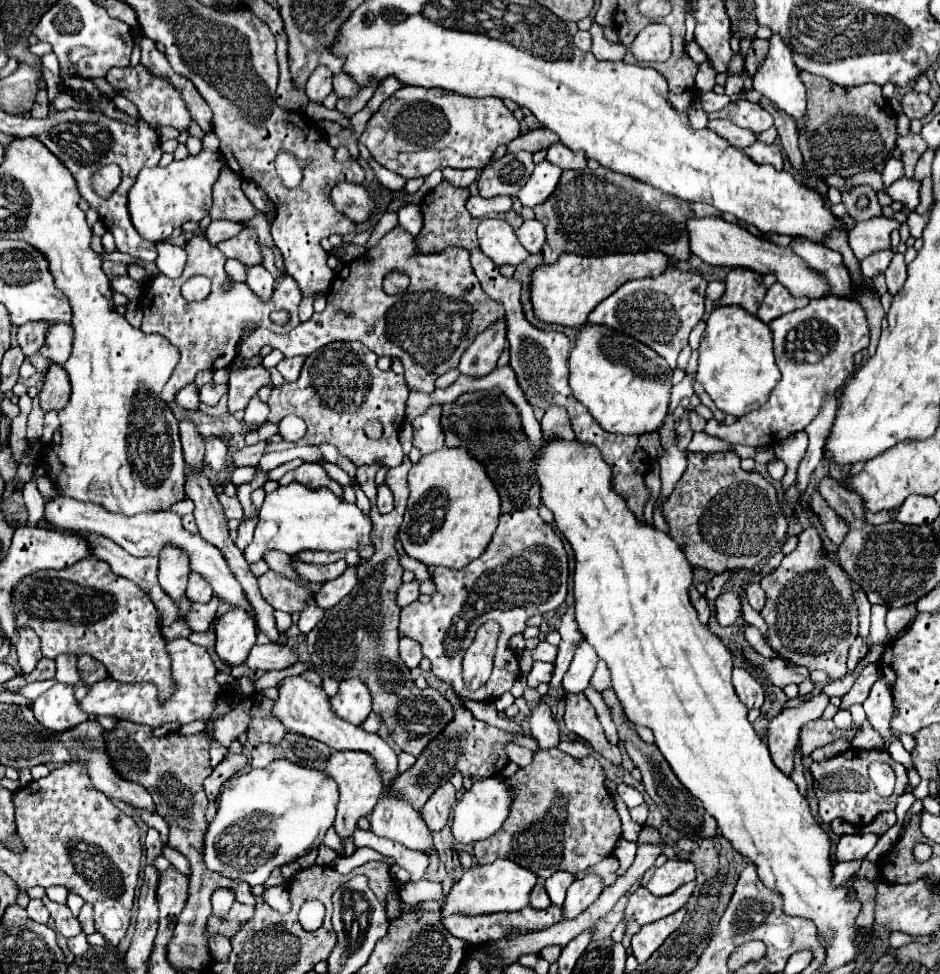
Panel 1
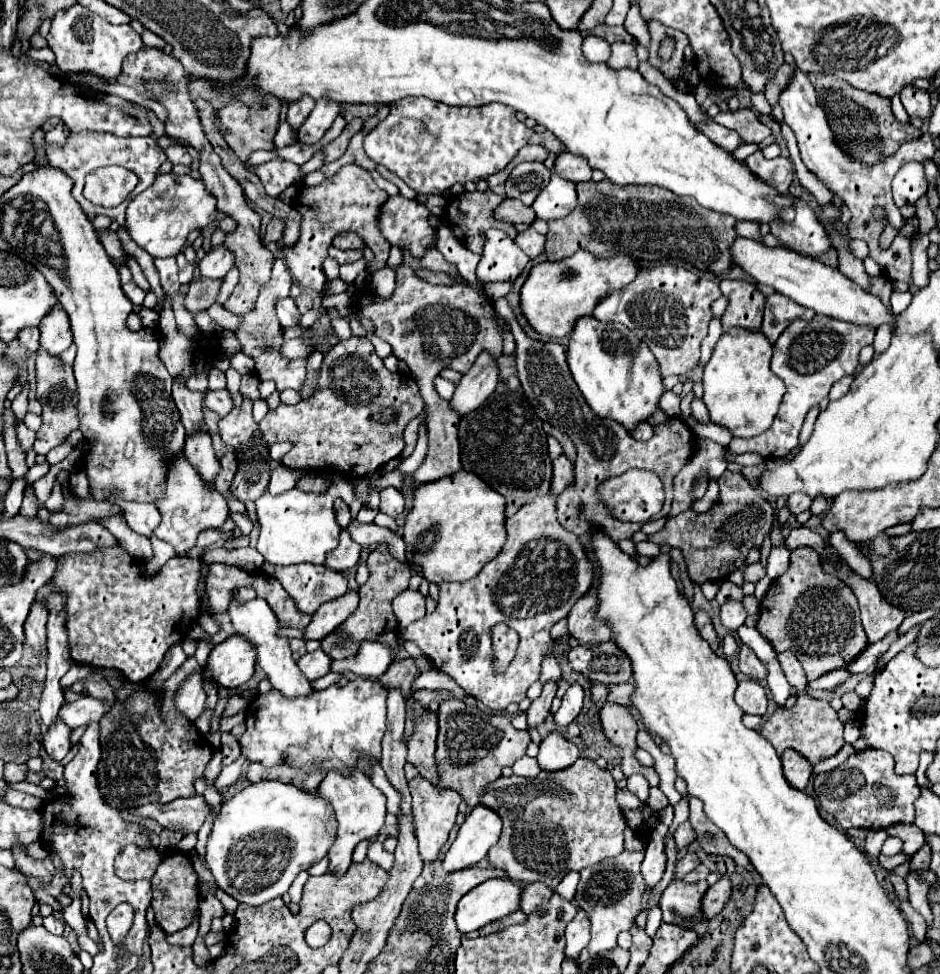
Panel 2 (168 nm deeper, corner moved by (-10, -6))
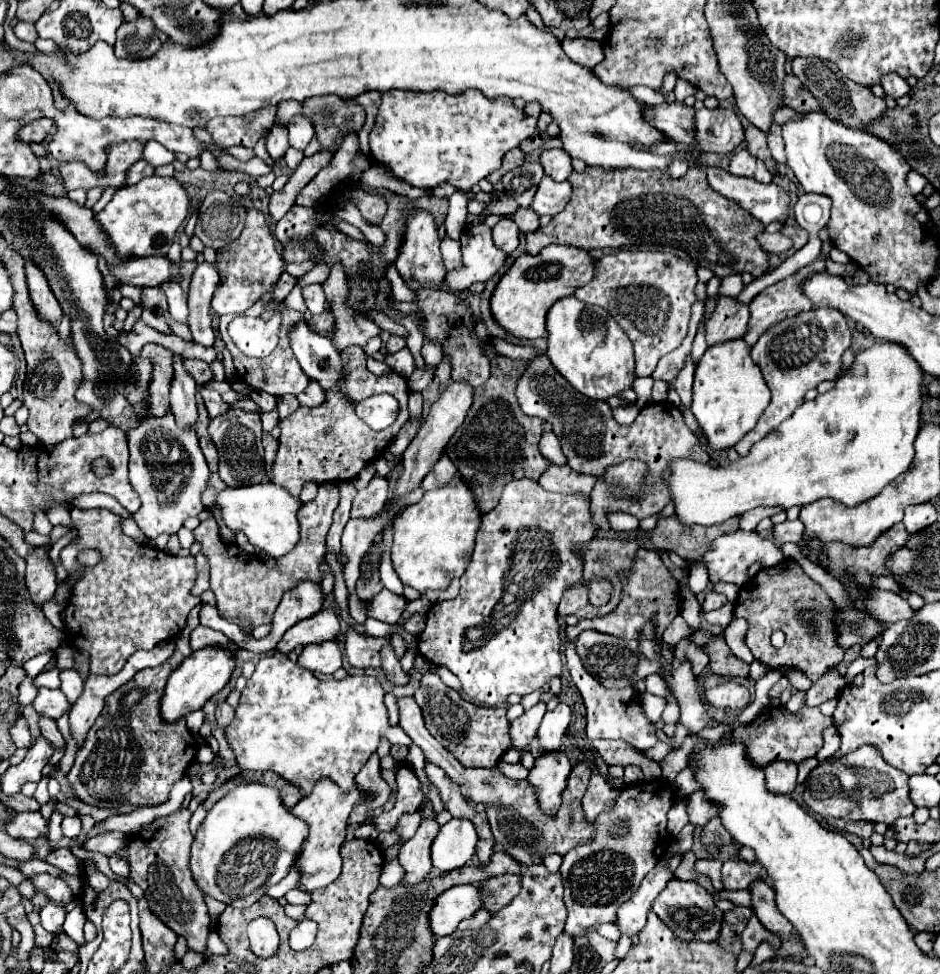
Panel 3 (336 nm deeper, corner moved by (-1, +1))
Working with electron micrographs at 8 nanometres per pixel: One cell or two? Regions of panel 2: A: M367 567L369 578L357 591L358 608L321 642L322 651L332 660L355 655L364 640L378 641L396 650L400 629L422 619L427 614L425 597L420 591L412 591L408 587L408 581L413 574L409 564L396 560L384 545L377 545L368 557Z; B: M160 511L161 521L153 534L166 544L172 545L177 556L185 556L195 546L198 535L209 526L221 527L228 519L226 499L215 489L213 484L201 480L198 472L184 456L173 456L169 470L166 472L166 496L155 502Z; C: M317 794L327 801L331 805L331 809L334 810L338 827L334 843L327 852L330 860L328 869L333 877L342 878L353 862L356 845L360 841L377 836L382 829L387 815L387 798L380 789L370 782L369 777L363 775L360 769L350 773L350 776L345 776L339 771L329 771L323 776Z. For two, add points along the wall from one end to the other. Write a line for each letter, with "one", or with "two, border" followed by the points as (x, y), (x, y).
A: two, border (408, 589), (403, 590), (391, 602), (391, 609), (400, 628)
B: one
C: one

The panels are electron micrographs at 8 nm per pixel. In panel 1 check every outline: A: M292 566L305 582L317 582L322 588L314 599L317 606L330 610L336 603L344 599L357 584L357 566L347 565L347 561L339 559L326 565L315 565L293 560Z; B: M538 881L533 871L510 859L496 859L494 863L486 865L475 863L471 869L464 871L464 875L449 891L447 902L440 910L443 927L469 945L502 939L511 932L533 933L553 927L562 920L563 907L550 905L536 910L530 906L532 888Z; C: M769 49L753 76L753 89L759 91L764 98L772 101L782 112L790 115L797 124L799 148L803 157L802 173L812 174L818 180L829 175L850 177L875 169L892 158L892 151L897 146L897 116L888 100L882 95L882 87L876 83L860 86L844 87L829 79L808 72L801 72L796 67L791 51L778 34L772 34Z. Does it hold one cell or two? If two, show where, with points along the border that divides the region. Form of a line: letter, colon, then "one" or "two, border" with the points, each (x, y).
A: two, border (349, 566), (340, 574), (322, 584)
B: two, border (529, 906), (513, 911), (474, 915), (453, 913), (443, 916)
C: two, border (801, 72), (799, 75), (806, 93), (806, 112), (798, 129)

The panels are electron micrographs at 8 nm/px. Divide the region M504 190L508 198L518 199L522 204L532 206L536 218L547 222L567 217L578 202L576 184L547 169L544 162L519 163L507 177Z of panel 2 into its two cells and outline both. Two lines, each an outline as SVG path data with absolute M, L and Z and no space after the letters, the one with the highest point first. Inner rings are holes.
M544 162L519 163L510 172L504 185L508 198L518 199L531 206L536 196L550 183L553 170L547 169Z
M553 173L550 183L540 191L531 206L537 219L550 222L567 217L577 202L576 184Z

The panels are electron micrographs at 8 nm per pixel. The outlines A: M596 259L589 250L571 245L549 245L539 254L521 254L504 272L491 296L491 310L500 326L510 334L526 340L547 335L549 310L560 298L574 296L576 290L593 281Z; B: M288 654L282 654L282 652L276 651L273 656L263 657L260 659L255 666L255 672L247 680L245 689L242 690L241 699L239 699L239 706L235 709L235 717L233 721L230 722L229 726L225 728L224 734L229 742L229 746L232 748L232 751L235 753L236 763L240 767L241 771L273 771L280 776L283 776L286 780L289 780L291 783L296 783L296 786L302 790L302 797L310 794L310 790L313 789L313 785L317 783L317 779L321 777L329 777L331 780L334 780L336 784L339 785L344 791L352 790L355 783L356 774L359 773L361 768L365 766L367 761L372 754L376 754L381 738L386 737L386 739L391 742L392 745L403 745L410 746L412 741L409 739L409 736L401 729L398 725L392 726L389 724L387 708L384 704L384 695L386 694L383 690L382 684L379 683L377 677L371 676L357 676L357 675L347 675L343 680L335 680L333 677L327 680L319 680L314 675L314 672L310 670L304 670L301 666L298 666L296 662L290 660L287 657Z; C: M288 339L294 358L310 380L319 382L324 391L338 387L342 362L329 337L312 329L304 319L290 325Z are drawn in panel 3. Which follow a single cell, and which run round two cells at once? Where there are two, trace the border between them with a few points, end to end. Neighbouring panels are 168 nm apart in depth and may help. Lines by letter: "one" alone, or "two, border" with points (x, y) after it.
A: one
B: one
C: one

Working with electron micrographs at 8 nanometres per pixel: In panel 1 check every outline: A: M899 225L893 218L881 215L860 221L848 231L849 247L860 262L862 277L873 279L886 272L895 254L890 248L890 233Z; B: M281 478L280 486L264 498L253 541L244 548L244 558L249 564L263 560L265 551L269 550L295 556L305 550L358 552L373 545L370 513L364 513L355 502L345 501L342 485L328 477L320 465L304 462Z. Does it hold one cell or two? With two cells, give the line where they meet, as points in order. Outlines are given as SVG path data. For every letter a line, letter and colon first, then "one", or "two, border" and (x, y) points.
A: two, border (889, 248), (875, 250), (858, 261)
B: two, border (280, 485), (296, 480), (310, 487), (326, 486), (342, 498)

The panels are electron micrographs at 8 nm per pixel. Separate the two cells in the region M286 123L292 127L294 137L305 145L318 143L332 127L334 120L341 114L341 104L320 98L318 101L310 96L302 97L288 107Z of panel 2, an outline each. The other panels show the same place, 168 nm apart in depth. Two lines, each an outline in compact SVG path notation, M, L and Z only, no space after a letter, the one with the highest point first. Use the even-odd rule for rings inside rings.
M305 96L302 97L302 99L295 101L295 103L291 103L288 107L286 123L292 127L294 137L296 137L298 130L300 130L300 126L306 121L306 118L312 112L315 103L316 100L312 99L312 97Z
M320 98L316 101L306 121L300 126L297 140L305 145L318 143L340 114L341 104L330 101L330 99Z

